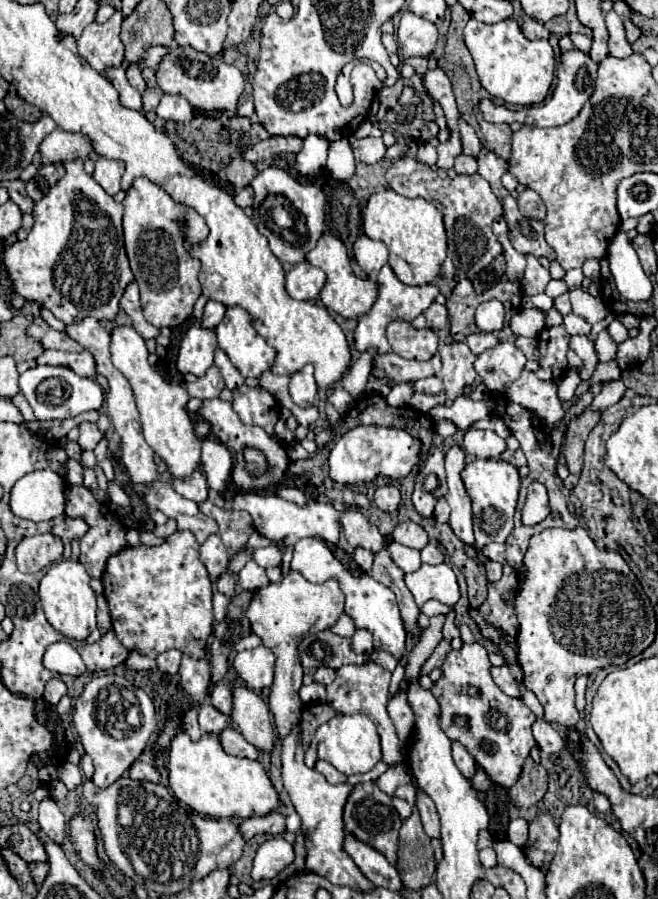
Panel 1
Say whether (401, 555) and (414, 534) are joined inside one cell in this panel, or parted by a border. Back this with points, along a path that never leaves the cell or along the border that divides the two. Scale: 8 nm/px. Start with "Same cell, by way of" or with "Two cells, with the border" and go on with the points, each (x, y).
Two cells, with the border (389, 539), (395, 540), (396, 542), (403, 544), (404, 546), (408, 546), (408, 548), (415, 548), (416, 550), (420, 551)

